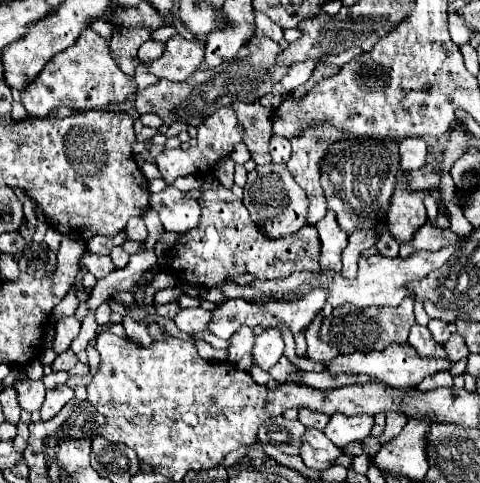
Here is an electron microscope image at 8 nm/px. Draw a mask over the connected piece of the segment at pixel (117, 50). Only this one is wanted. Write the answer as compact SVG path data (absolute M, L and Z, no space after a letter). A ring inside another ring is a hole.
M147 27L139 29L115 29L111 39L111 57L119 61L119 67L125 71L125 75L133 75L135 67L139 65L137 49L141 43L149 39L151 31Z

